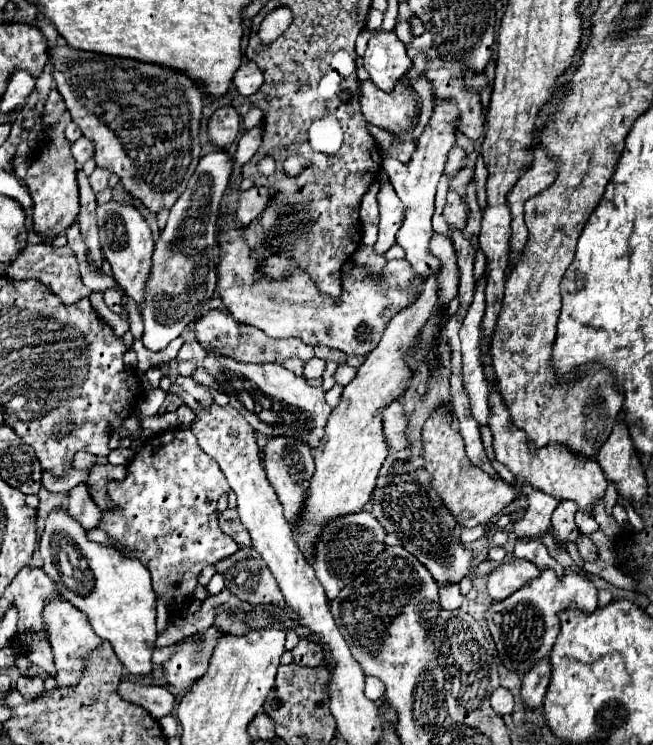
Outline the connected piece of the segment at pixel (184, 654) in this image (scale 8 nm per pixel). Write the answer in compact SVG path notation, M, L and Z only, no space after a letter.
M209 627L203 633L203 641L181 643L177 653L163 663L163 673L167 683L177 689L191 687L191 681L195 681L195 677L201 677L203 671L207 671L207 663L213 653L215 641L219 639L219 633L223 631Z

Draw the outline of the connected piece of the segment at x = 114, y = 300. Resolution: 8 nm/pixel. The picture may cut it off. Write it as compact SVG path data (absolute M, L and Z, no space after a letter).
M109 289L109 291L103 293L103 299L105 299L107 307L109 307L113 313L121 313L121 311L123 311L121 297L123 297L123 293L121 293L119 289Z

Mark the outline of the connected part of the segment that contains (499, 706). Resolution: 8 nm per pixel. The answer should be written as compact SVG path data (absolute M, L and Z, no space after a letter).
M505 687L495 689L493 695L491 695L491 705L493 705L495 713L499 713L499 715L511 713L513 711L513 695L511 695L511 691L505 689Z

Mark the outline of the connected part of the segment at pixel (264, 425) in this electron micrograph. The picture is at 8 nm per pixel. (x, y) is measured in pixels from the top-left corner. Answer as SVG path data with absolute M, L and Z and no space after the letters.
M207 353L203 367L219 383L221 391L225 391L229 405L235 407L255 431L263 435L289 435L311 447L319 443L323 425L331 413L331 407L323 399L323 387L307 385L303 377L293 375L277 363L241 363L233 357Z

